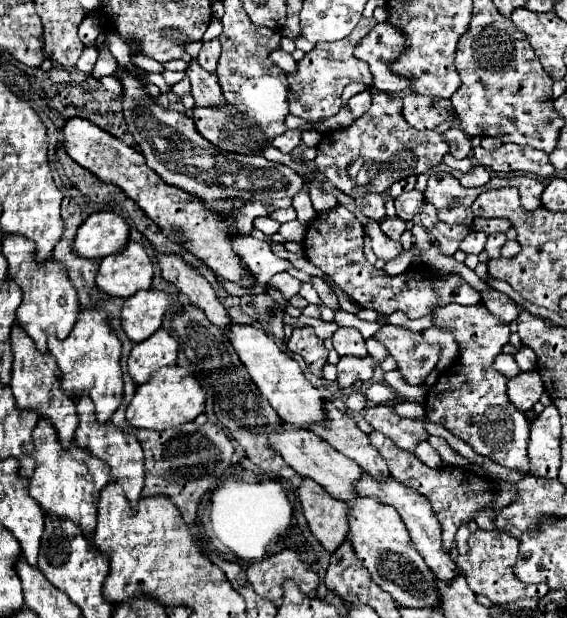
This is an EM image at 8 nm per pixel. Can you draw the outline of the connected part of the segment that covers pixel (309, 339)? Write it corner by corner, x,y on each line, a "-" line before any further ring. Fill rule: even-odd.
311,326
293,328
293,336
287,340
287,348
289,352
301,354
307,362
307,368
315,376
321,376
321,368
327,362
327,348
323,346
323,340
315,334

